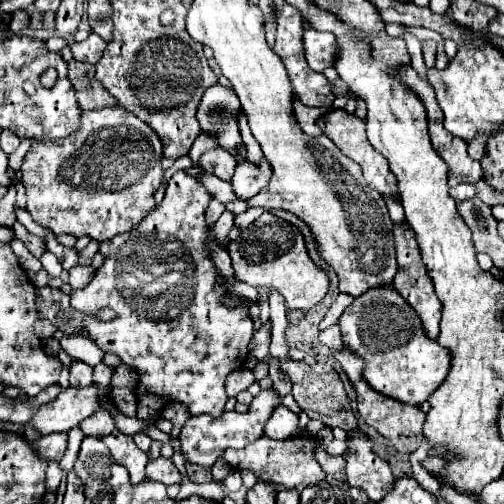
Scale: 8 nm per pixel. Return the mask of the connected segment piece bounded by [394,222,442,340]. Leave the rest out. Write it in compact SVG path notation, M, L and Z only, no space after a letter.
M404 222L400 226L394 226L394 240L396 240L396 254L398 254L398 274L394 278L394 288L396 288L396 292L400 292L400 296L404 300L408 300L408 304L420 316L422 326L424 326L424 334L428 338L436 340L442 308L440 308L440 300L438 300L438 296L434 292L434 284L432 284L432 280L430 280L430 276L426 272L426 266L424 266L424 262L420 258L416 236L414 236L412 228L408 228L408 224Z

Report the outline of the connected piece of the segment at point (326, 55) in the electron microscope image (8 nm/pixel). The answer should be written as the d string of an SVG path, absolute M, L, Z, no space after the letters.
M306 30L304 32L304 52L308 66L314 72L322 72L324 68L334 64L334 52L336 52L336 38L330 36L330 32L318 32L318 30Z

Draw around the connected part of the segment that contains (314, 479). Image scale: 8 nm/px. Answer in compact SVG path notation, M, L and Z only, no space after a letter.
M262 436L260 440L248 444L242 450L224 452L222 458L234 470L250 470L262 482L270 482L270 484L284 486L288 490L296 490L301 493L306 486L314 486L314 484L318 484L318 482L322 482L326 478L320 464L316 462L316 458L312 454L314 444L316 444L314 438L296 436L296 438L290 438L290 440L272 440L268 436Z

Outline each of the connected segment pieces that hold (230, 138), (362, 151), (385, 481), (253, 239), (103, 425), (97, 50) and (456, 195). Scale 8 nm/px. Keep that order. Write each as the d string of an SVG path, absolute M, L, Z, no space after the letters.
M214 84L204 92L196 112L202 132L212 134L216 144L228 152L236 150L242 144L238 116L240 116L238 96L222 84Z
M332 110L328 112L326 116L322 116L318 120L318 126L324 130L324 134L340 148L340 152L344 156L348 156L350 160L354 160L356 164L360 164L360 168L364 170L364 178L366 182L376 190L380 192L382 196L392 196L392 198L398 198L398 186L396 186L396 176L390 172L388 168L388 162L384 160L384 156L380 156L370 144L368 144L368 138L366 138L366 126L364 126L364 120L360 120L358 116L354 114L348 114L346 110Z
M348 430L348 448L342 454L346 460L346 476L350 486L360 486L370 500L380 500L384 492L392 486L392 470L386 460L382 460L374 450L368 436L360 430Z
M264 212L236 240L230 240L228 252L236 278L254 288L262 286L266 290L278 290L284 296L286 310L308 310L316 306L328 292L330 280L324 270L310 260L298 228L270 212Z
M100 410L100 412L96 412L96 416L90 416L88 420L84 420L84 422L80 424L80 428L82 428L82 432L84 432L86 436L104 438L104 436L112 434L112 430L114 430L116 426L114 426L112 414L110 414L108 410Z
M90 32L90 36L84 42L72 44L74 58L80 62L90 62L90 64L96 64L102 58L104 50L106 50L106 42L100 36L96 36L94 32Z
M460 184L460 186L454 186L450 188L450 196L456 200L456 202L464 202L464 200L472 200L476 194L474 186L472 184Z

